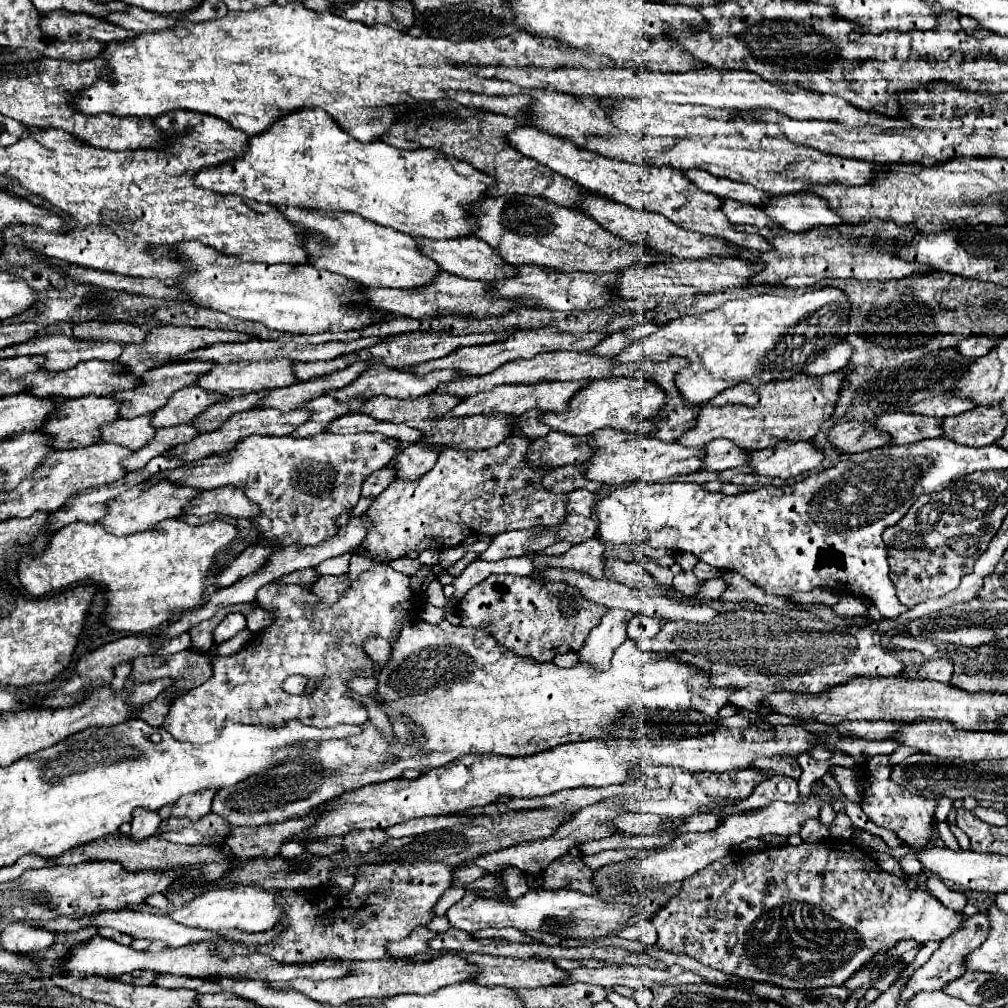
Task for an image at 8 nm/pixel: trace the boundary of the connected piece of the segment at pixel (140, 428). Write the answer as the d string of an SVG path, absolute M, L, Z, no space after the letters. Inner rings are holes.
M151 414L137 416L133 420L119 418L117 422L103 426L103 440L123 444L127 448L141 448L151 440L155 434L155 428L151 426Z

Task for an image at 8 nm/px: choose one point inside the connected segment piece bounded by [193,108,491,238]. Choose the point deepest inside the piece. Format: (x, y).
(304, 160)

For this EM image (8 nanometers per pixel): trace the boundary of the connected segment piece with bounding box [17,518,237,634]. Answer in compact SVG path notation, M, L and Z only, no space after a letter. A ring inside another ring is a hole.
M181 518L163 520L155 532L129 536L109 534L99 522L73 522L53 534L41 558L23 558L17 570L31 596L45 596L81 580L105 584L109 588L105 624L113 630L141 634L161 628L171 620L171 614L183 614L201 606L205 596L203 582L211 572L215 554L235 538L237 526L225 520L213 520L201 526L191 526Z

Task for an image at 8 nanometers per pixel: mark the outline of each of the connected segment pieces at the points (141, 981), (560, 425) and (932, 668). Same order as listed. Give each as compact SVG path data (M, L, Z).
M139 970L139 972L131 972L131 974L123 974L119 976L121 982L127 982L127 984L139 984L139 986L147 986L151 984L151 980L155 980L157 974L153 972L147 972L147 970Z
M609 378L609 380L595 380L581 388L569 404L567 412L543 414L543 422L547 422L553 430L567 432L573 436L587 436L601 428L627 428L627 432L653 432L655 418L659 418L665 404L665 390L651 380L639 378Z
M935 656L931 660L927 660L919 670L917 670L917 678L925 678L925 680L935 680L935 682L943 682L943 684L953 684L953 670L951 670L951 662Z

